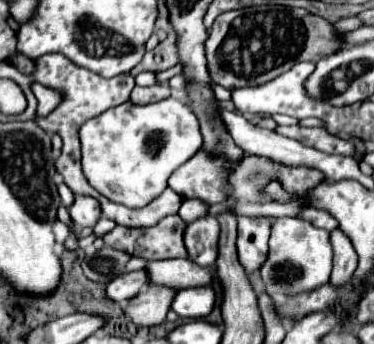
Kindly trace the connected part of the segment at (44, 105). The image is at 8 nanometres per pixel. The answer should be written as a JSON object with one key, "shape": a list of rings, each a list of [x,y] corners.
{"shape":[[[34,83],[31,90],[37,98],[37,115],[39,117],[47,116],[49,112],[53,112],[63,100],[63,94],[59,94],[55,88],[47,88],[40,83]]]}

